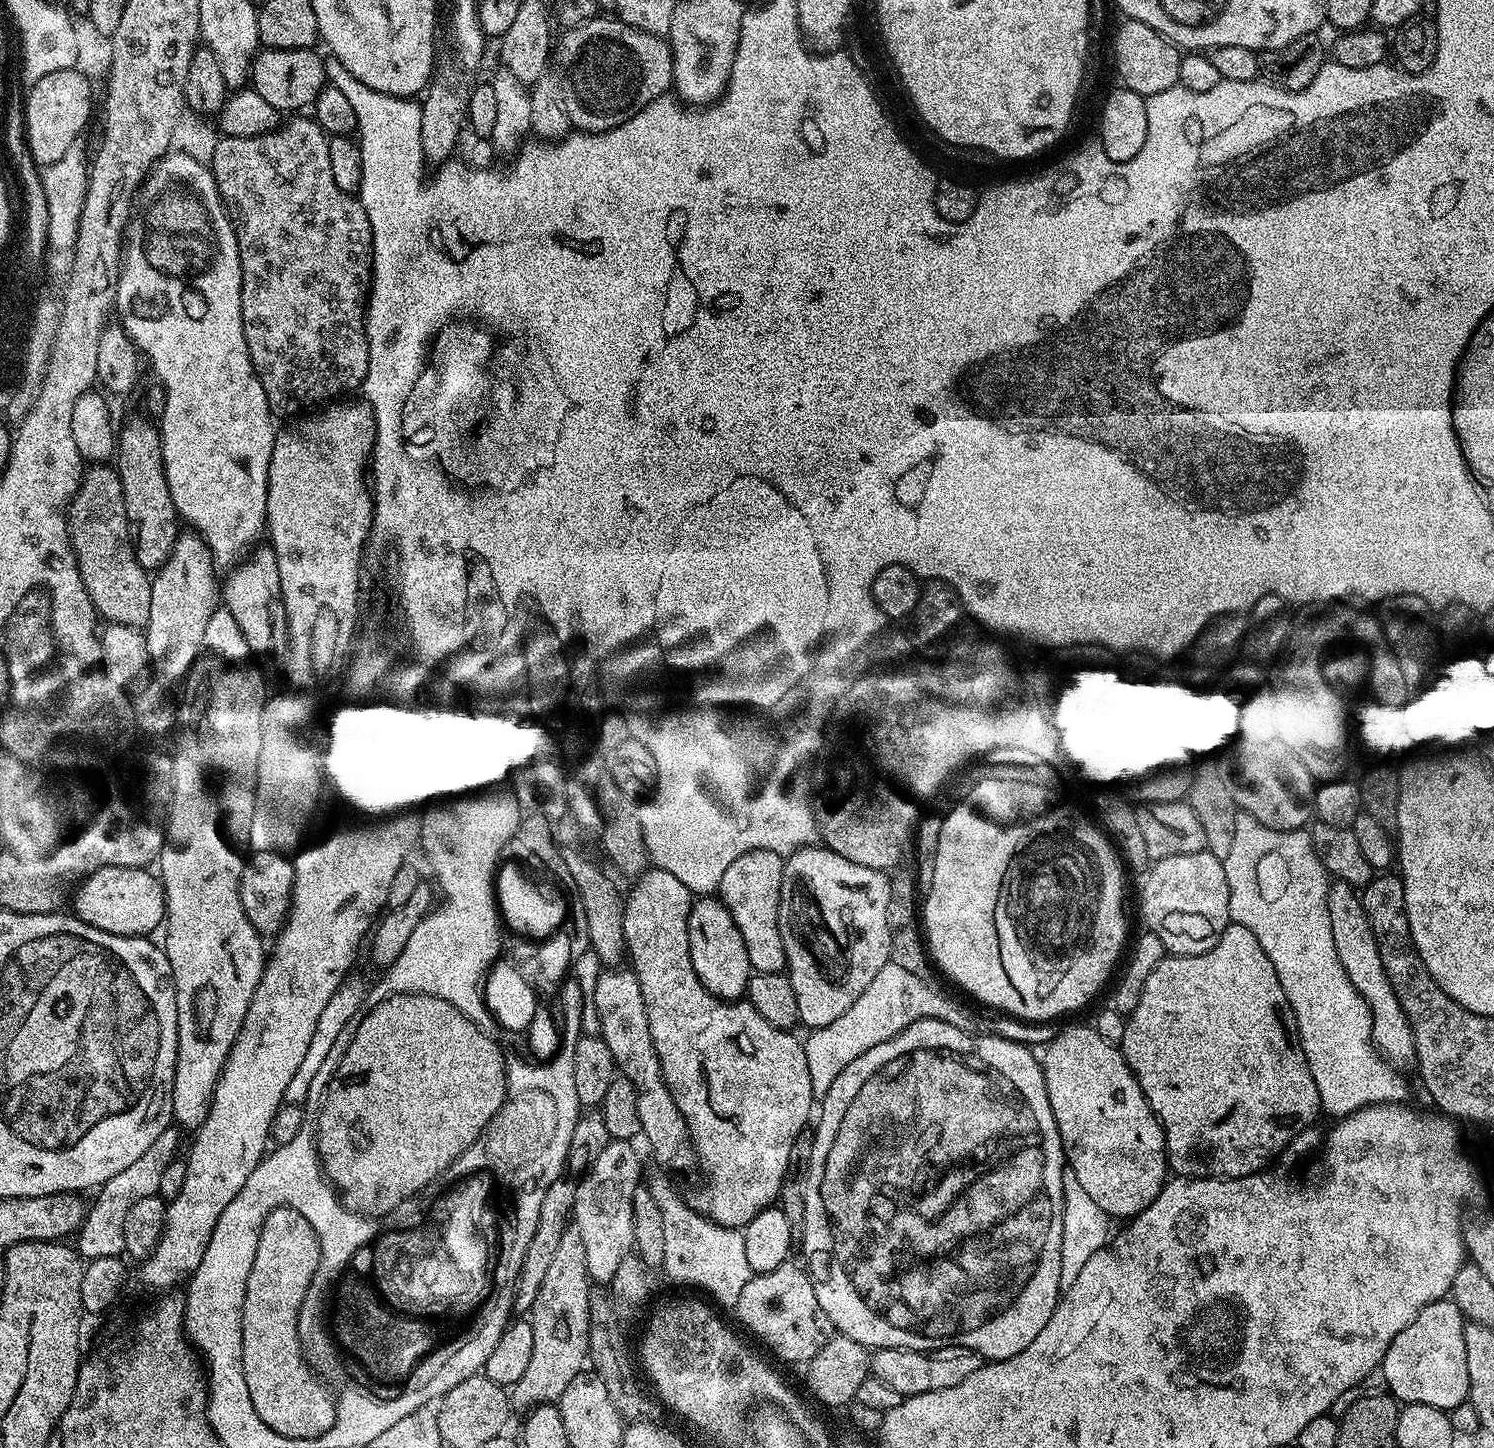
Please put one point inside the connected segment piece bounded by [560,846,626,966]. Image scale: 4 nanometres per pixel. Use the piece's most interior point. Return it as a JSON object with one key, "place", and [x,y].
{"place":[604,906]}

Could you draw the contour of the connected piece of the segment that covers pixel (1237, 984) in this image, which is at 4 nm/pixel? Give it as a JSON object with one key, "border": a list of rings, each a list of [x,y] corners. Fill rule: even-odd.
{"border":[[[1229,923],[1228,929],[1222,934],[1222,938],[1218,938],[1216,945],[1202,954],[1165,955],[1158,962],[1158,966],[1150,970],[1150,978],[1146,978],[1146,986],[1142,986],[1142,998],[1138,998],[1138,1006],[1134,1006],[1132,1015],[1127,1017],[1124,1037],[1118,1047],[1124,1053],[1125,1062],[1136,1075],[1138,1086],[1142,1086],[1154,1114],[1164,1128],[1164,1149],[1168,1152],[1168,1167],[1180,1178],[1239,1180],[1241,1176],[1263,1173],[1267,1169],[1264,1167],[1283,1148],[1287,1149],[1292,1139],[1317,1123],[1316,1115],[1321,1115],[1322,1112],[1318,1086],[1314,1086],[1314,1074],[1310,1074],[1310,1066],[1302,1050],[1294,1010],[1290,1010],[1290,1002],[1286,1002],[1286,990],[1282,990],[1282,982],[1278,982],[1278,970],[1274,970],[1274,962],[1266,958],[1266,950],[1262,950],[1258,938],[1254,938],[1254,934],[1250,934],[1250,930],[1246,930],[1246,926],[1241,924]]]}

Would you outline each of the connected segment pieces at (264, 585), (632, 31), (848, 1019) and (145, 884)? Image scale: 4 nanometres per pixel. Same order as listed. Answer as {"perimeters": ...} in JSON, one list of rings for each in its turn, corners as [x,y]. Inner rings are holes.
{"perimeters":[[[[253,547],[246,562],[235,565],[227,576],[228,581],[222,584],[222,604],[230,614],[234,614],[238,630],[242,630],[242,638],[246,638],[246,646],[250,646],[253,657],[287,657],[288,619],[280,597],[278,558],[272,547]]],[[[595,18],[587,20],[584,24],[580,24],[576,28],[561,31],[554,44],[554,68],[560,75],[563,97],[565,99],[566,114],[569,116],[571,127],[582,132],[609,132],[611,128],[617,128],[617,126],[622,122],[634,118],[634,114],[638,114],[650,102],[659,100],[662,96],[669,95],[670,89],[673,87],[672,46],[668,43],[665,37],[646,34],[634,26],[623,24],[619,18],[611,18],[612,20],[602,19],[603,18]]],[[[888,963],[878,970],[878,975],[866,990],[838,1018],[830,1022],[825,1028],[813,1028],[807,1033],[808,1040],[803,1041],[804,1053],[806,1054],[806,1066],[810,1066],[810,1086],[812,1095],[816,1098],[824,1097],[830,1090],[834,1078],[854,1062],[866,1050],[878,1046],[878,1042],[886,1042],[894,1038],[899,1032],[904,1032],[914,1022],[919,1020],[941,1020],[950,1026],[958,1026],[958,1030],[972,1032],[972,1020],[968,1012],[956,1000],[948,996],[940,996],[940,992],[933,985],[922,978],[914,978],[914,974],[902,970],[902,966]]],[[[121,865],[100,868],[75,885],[70,896],[71,911],[77,920],[103,932],[119,936],[151,937],[156,927],[166,920],[164,885],[159,875],[147,867],[125,868]],[[76,892],[76,893],[75,893]]]]}

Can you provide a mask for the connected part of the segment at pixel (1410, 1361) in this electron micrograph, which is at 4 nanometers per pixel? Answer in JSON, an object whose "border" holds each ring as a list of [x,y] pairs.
{"border":[[[1435,1300],[1423,1308],[1418,1318],[1414,1318],[1414,1322],[1394,1338],[1394,1342],[1390,1342],[1390,1350],[1386,1350],[1384,1355],[1382,1373],[1388,1383],[1387,1391],[1401,1405],[1425,1404],[1451,1410],[1468,1400],[1470,1378],[1466,1374],[1465,1323],[1455,1300]]]}

